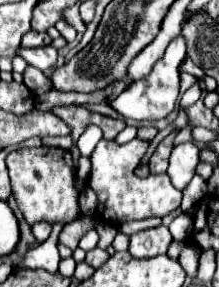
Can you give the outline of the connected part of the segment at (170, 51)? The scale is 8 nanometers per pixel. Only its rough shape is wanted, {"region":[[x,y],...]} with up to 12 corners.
{"region":[[182,36],[146,78],[132,82],[112,108],[152,122],[174,112]]}

